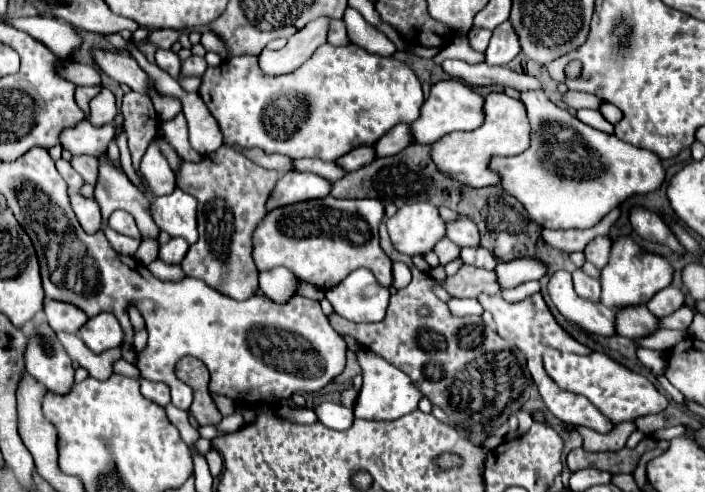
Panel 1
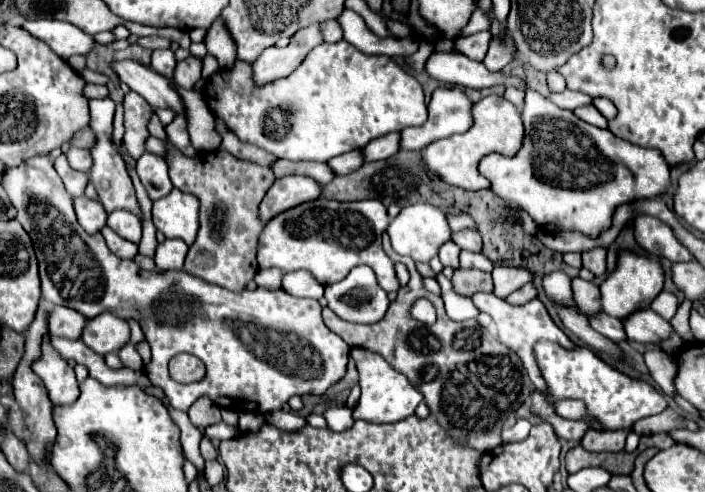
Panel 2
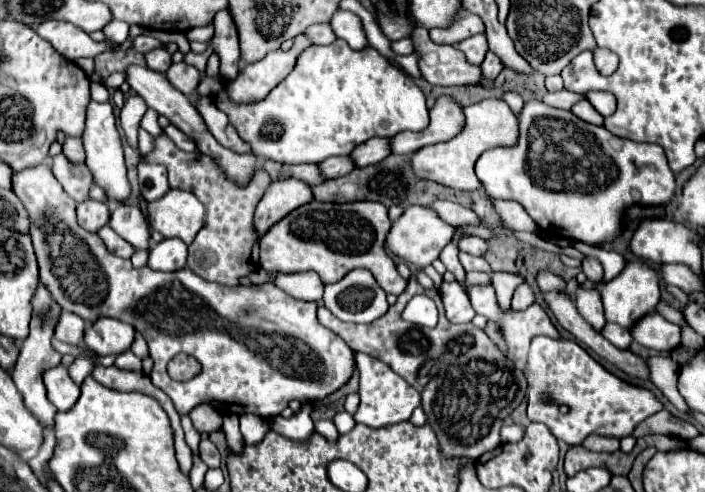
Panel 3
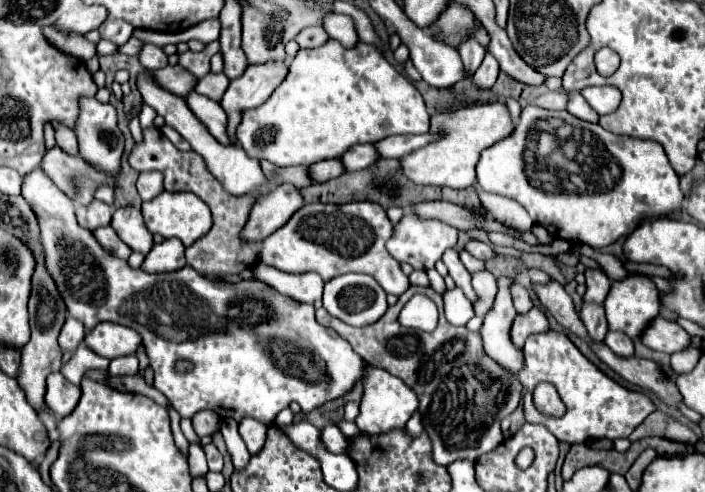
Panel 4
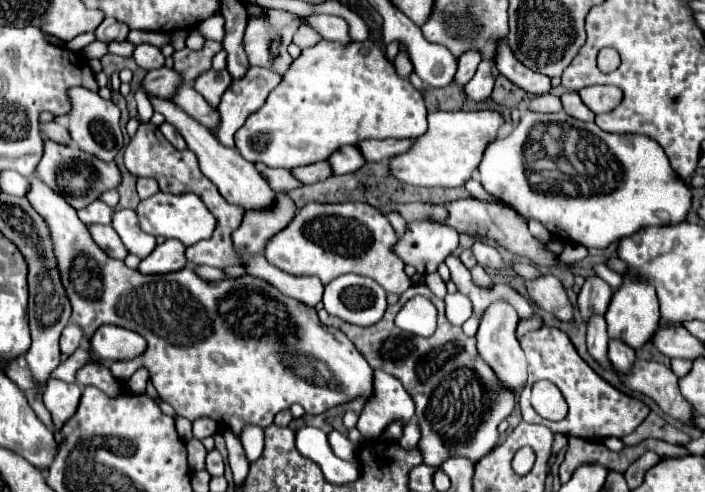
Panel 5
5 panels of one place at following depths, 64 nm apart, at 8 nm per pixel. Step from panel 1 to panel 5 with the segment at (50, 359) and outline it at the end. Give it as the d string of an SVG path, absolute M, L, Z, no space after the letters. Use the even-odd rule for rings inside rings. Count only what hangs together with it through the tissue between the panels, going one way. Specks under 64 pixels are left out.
M48 382L44 390L44 406L52 414L54 422L54 438L56 442L62 440L60 430L62 426L76 414L78 404L80 404L82 388L78 384L68 384L68 382Z

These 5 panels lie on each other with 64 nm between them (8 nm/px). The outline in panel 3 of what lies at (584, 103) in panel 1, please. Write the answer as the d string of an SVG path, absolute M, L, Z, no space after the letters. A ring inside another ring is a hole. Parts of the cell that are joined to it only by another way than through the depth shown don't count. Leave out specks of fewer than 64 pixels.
M560 90L560 92L548 92L542 102L552 106L552 108L560 108L560 110L570 110L572 104L576 104L578 100L582 100L584 96L582 94L574 94L574 92L568 92L568 90Z

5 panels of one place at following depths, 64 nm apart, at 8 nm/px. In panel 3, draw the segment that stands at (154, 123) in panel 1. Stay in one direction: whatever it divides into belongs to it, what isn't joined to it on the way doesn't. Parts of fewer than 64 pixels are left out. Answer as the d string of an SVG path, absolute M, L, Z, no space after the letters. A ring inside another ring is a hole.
M130 96L120 114L120 126L126 132L128 142L134 146L136 146L136 132L140 128L140 118L144 116L146 108L148 106L144 106L144 100L140 96Z

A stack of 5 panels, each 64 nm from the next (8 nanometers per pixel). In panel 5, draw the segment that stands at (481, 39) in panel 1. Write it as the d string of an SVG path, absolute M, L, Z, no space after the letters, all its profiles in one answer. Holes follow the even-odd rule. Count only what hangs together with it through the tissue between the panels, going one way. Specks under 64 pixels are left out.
M474 50L468 52L468 54L462 54L460 60L458 60L458 72L454 76L454 84L456 86L466 86L468 80L474 76L476 72L476 66L480 64L480 54L476 54Z

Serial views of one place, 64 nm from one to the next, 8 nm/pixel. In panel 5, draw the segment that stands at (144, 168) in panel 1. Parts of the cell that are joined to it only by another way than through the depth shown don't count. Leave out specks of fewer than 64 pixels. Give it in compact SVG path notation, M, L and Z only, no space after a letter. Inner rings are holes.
M138 178L138 196L144 200L144 198L150 198L158 192L158 184L156 180L152 178Z

